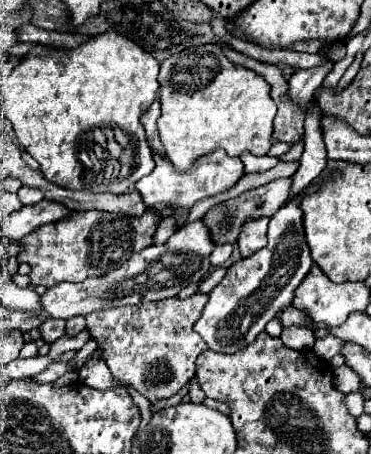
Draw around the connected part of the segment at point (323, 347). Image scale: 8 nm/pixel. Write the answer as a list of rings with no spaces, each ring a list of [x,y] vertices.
[[[328,335],[322,339],[317,339],[312,351],[321,360],[329,362],[333,356],[339,353],[343,345],[343,340]]]

